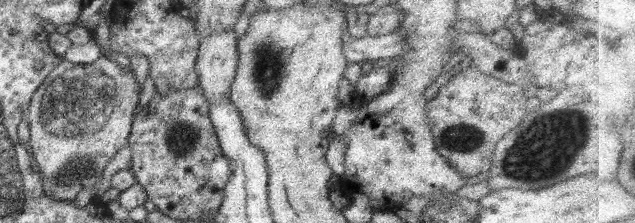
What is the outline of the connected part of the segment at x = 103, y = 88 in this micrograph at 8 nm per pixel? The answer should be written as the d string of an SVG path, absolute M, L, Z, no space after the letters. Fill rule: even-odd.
M107 55L92 65L61 60L33 94L26 115L29 122L29 150L38 172L43 175L42 186L47 197L65 202L75 200L81 189L96 187L103 177L103 170L121 147L126 147L132 131L133 114L139 103L139 84L133 71L125 72Z

